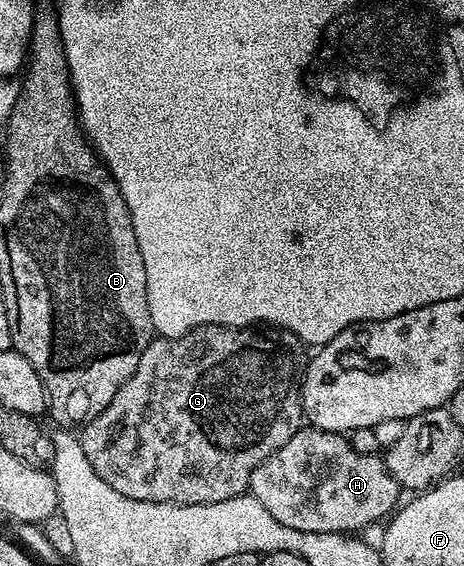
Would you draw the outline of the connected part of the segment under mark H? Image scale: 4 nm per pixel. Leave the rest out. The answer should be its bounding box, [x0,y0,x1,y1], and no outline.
[249,427,401,535]

